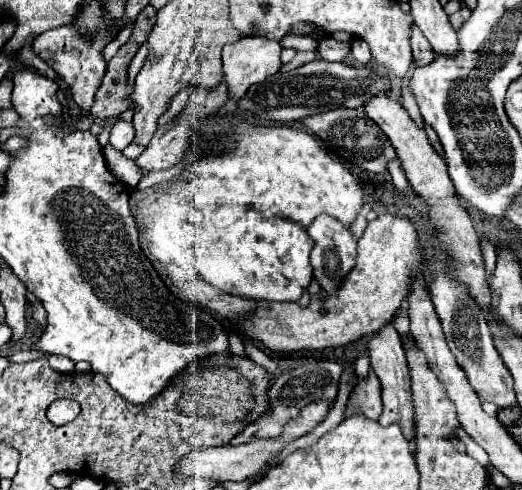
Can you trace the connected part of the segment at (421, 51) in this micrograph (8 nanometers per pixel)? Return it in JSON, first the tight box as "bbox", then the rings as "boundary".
{"bbox":[411,27,433,65],"boundary":[[[413,27],[413,37],[411,37],[411,47],[413,47],[413,57],[415,57],[415,63],[417,65],[427,65],[429,61],[433,61],[433,51],[427,43],[427,39],[423,37],[423,33]]]}

